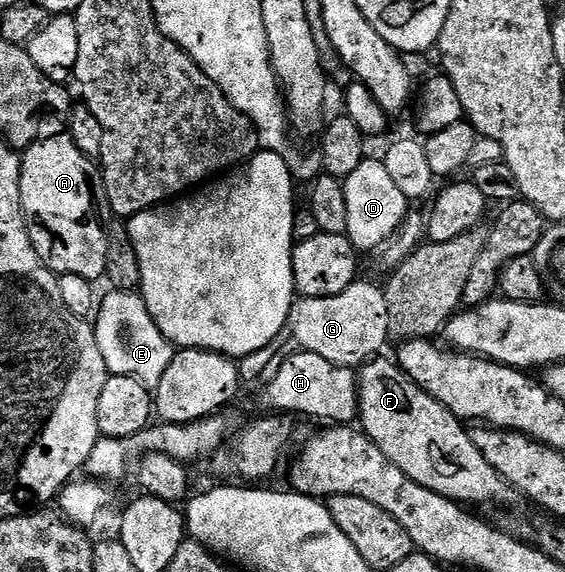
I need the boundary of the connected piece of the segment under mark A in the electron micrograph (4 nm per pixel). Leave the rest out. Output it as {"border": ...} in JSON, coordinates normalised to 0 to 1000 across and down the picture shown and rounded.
{"border":[[[110,233],[60,250],[37,271],[37,358],[41,374],[50,385],[76,395],[76,404],[90,411],[85,425],[71,423],[65,437],[76,448],[83,469],[99,483],[127,481],[150,484],[163,491],[181,490],[188,483],[186,449],[193,444],[193,364],[189,360],[189,332],[182,322],[182,301],[177,287],[163,273],[143,267],[136,253],[129,253],[124,234]]]}

